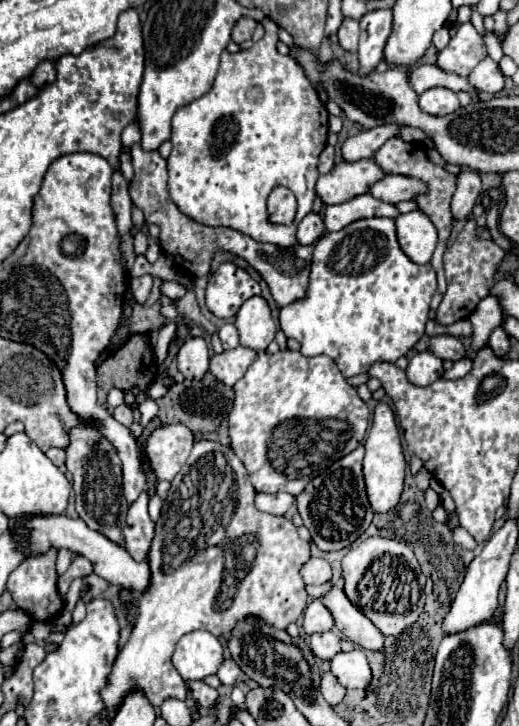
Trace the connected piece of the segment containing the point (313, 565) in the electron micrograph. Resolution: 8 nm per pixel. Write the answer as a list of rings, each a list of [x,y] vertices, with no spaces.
[[[311,558],[303,568],[301,568],[301,576],[305,580],[305,584],[323,584],[327,580],[331,580],[331,566],[323,560],[323,558]]]

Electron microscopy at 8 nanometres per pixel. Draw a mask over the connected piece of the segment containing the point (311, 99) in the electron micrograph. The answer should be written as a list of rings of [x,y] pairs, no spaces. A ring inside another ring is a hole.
[[[265,18],[265,36],[255,42],[249,50],[237,54],[223,52],[221,66],[213,88],[201,98],[179,108],[173,116],[171,134],[171,156],[169,166],[169,188],[171,198],[187,216],[207,226],[229,226],[259,242],[271,242],[281,248],[291,248],[297,244],[297,224],[311,212],[315,198],[315,182],[319,178],[317,158],[327,144],[327,108],[321,102],[317,90],[311,86],[299,64],[291,56],[277,52],[277,30],[279,26]],[[275,186],[289,188],[297,202],[299,212],[291,226],[275,226],[267,222],[267,196]]]

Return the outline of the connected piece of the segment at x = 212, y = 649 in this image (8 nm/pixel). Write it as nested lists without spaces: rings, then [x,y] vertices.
[[[195,630],[179,640],[173,664],[183,680],[203,680],[223,664],[223,646],[211,632]]]

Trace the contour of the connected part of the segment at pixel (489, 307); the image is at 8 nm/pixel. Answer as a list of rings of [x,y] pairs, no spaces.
[[[487,296],[479,302],[477,310],[471,314],[471,324],[473,324],[473,344],[471,350],[479,350],[485,346],[487,336],[493,332],[503,322],[503,312],[501,312],[501,302],[497,296]]]

